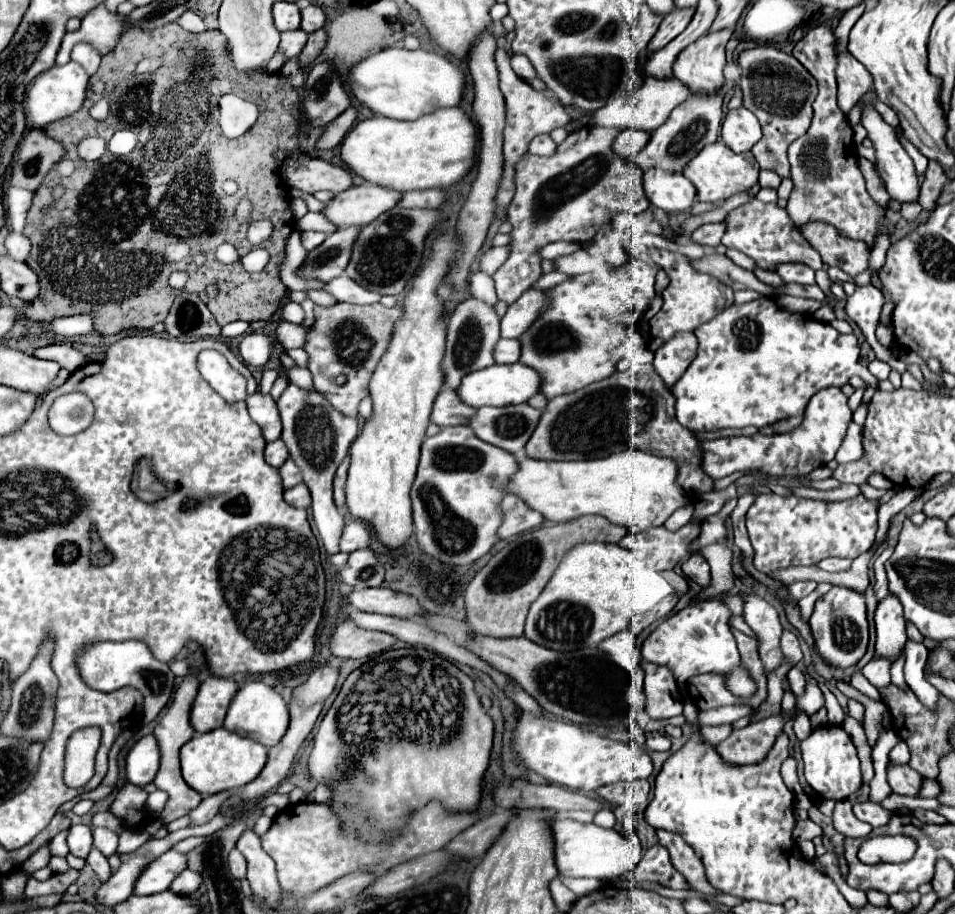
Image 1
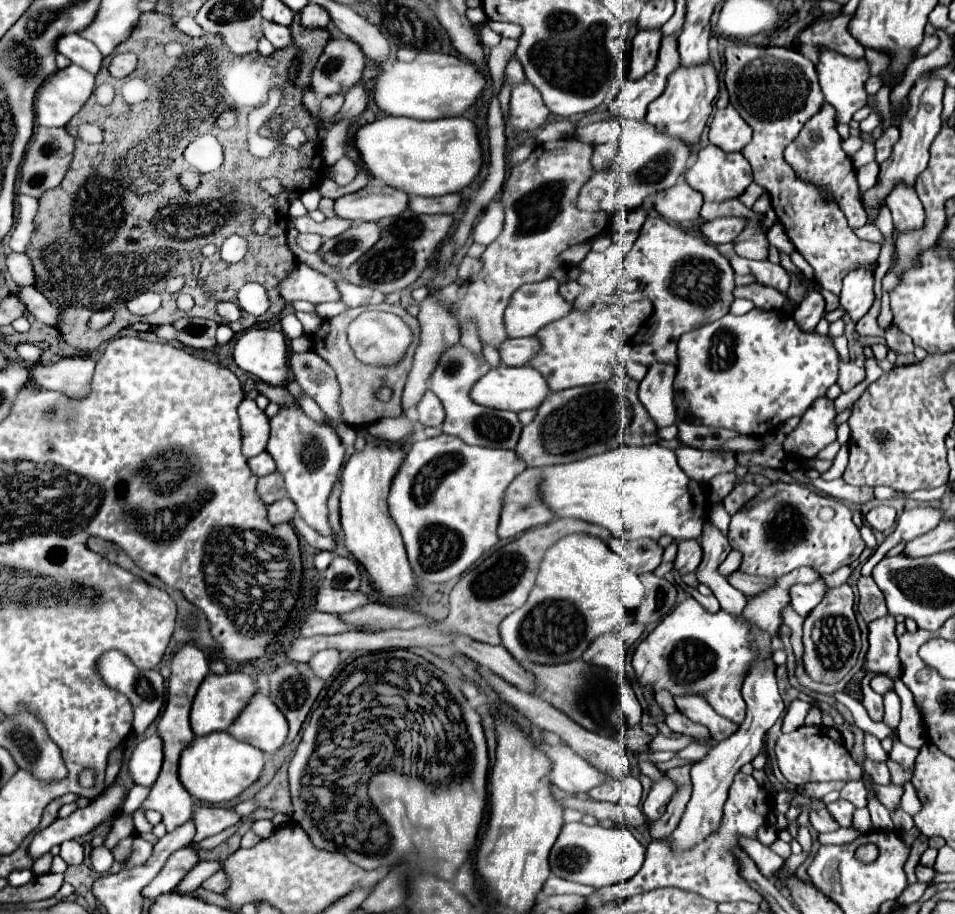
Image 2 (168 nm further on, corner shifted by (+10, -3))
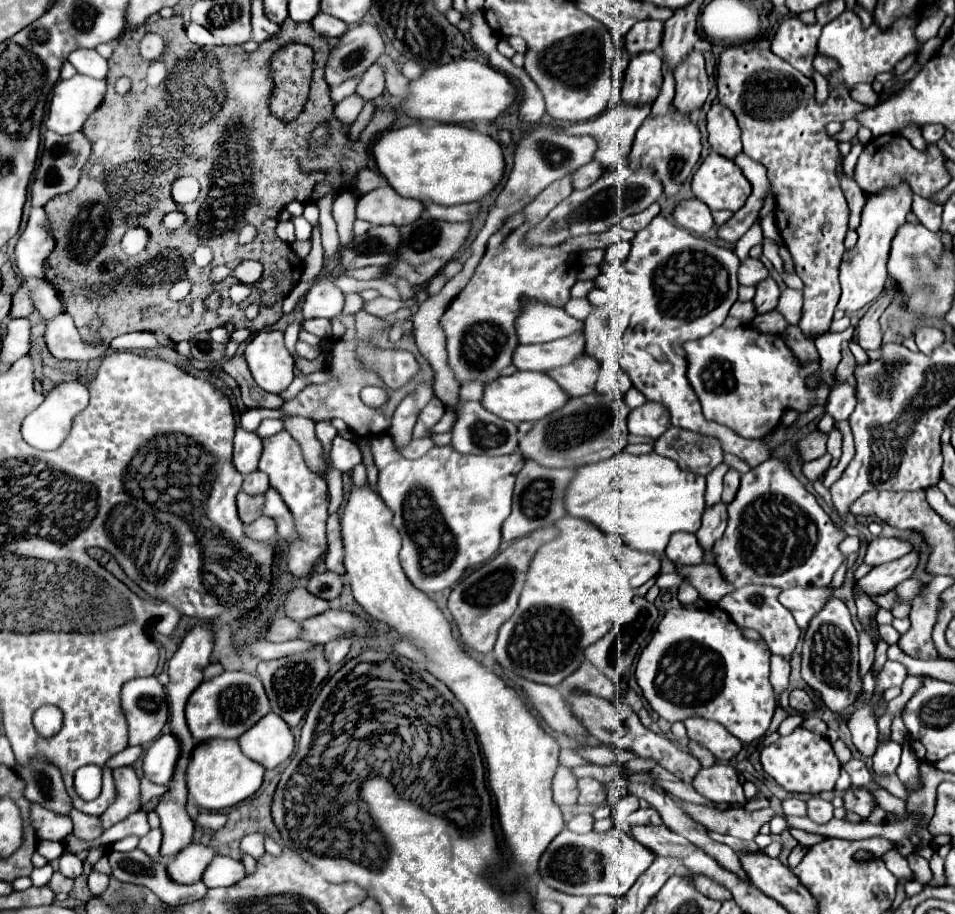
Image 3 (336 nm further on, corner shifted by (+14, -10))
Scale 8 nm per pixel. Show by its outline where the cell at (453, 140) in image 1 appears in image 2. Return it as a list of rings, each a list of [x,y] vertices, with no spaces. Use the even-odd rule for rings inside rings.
[[[386,116],[358,128],[354,148],[362,158],[364,170],[372,178],[398,188],[408,196],[444,196],[460,192],[472,184],[482,166],[476,126],[462,116],[428,122]]]

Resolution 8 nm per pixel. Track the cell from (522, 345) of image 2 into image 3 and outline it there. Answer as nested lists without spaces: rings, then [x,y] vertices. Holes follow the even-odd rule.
[[[570,335],[568,339],[558,339],[542,345],[520,345],[516,347],[516,355],[512,355],[512,363],[518,369],[528,371],[550,371],[554,367],[562,367],[572,363],[584,351],[584,335]]]

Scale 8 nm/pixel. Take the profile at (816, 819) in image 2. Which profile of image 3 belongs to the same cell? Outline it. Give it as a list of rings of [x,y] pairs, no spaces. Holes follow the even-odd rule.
[[[788,797],[788,799],[782,799],[780,805],[782,805],[782,811],[786,815],[802,815],[804,817],[804,801],[802,799]]]

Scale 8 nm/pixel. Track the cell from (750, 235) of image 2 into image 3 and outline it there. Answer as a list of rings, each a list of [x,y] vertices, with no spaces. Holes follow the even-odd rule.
[[[758,259],[742,261],[742,265],[738,269],[738,283],[740,285],[756,287],[764,279],[768,279],[768,269],[762,265],[762,261],[758,261]]]

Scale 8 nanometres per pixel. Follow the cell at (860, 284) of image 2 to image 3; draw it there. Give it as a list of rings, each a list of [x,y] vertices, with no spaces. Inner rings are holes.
[[[900,187],[880,191],[872,195],[872,199],[866,201],[866,207],[862,211],[862,223],[858,227],[858,243],[844,253],[844,259],[840,263],[840,287],[842,287],[842,297],[838,303],[838,309],[842,311],[858,311],[866,305],[870,305],[874,299],[880,297],[884,283],[886,283],[886,261],[890,253],[890,243],[894,235],[898,233],[898,227],[906,223],[906,213],[910,211],[912,205],[912,191],[910,187]]]

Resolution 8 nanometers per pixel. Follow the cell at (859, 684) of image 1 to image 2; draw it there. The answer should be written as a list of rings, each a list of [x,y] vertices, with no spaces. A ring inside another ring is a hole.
[[[864,732],[864,750],[866,750],[866,756],[876,760],[876,762],[886,762],[888,760],[888,754],[880,746],[880,740],[870,732]]]

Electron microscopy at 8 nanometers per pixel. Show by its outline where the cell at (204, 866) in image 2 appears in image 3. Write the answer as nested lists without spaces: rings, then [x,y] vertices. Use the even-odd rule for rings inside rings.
[[[216,855],[216,859],[210,863],[210,867],[204,873],[204,885],[208,887],[230,887],[246,877],[244,863],[232,857]]]

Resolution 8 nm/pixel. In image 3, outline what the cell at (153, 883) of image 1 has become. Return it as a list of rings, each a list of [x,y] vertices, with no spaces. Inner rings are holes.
[[[192,843],[168,863],[168,873],[178,883],[198,883],[214,855],[214,847]]]

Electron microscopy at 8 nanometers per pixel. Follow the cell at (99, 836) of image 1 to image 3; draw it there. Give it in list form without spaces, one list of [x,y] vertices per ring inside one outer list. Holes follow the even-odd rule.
[[[92,869],[92,873],[88,875],[88,889],[90,889],[90,893],[92,895],[102,895],[106,891],[106,887],[108,887],[108,877]]]

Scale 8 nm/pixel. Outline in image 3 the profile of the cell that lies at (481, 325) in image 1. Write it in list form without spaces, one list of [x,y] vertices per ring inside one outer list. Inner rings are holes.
[[[476,401],[458,403],[454,409],[458,411],[458,421],[452,429],[452,447],[456,451],[472,453],[472,455],[488,455],[488,457],[508,455],[508,453],[516,451],[516,447],[518,447],[518,429],[516,429],[514,423],[504,421],[498,415],[486,411]]]

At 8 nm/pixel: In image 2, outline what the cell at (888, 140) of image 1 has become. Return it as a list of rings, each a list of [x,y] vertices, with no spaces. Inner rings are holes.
[[[896,184],[886,198],[886,206],[892,212],[894,226],[898,228],[898,232],[922,226],[924,220],[922,202],[918,200],[916,190],[910,188],[908,184]]]

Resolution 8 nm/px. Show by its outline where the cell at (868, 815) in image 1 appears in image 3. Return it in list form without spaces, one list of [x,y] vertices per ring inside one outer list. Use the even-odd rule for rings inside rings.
[[[810,797],[806,801],[806,815],[816,823],[828,823],[832,819],[832,811],[834,811],[832,803],[824,801],[822,797]]]

